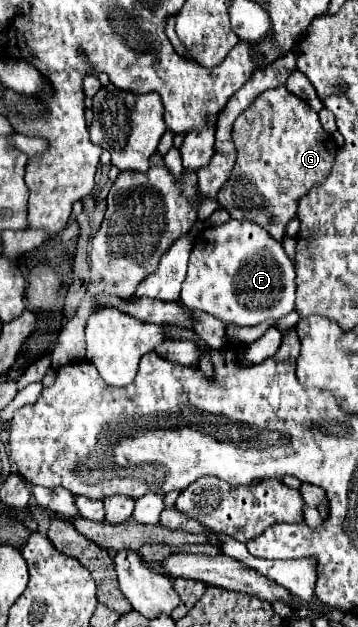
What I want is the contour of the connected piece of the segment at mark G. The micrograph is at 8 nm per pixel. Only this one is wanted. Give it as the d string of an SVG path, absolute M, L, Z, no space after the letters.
M284 86L272 88L262 92L234 122L232 140L238 150L236 166L228 178L228 182L218 192L218 202L222 208L228 210L228 214L236 220L252 220L258 226L262 226L272 238L278 238L282 242L284 228L290 218L296 216L298 202L314 182L322 182L326 174L330 174L334 164L334 154L338 150L332 134L326 134L322 128L318 114L306 106L300 98L294 98Z

